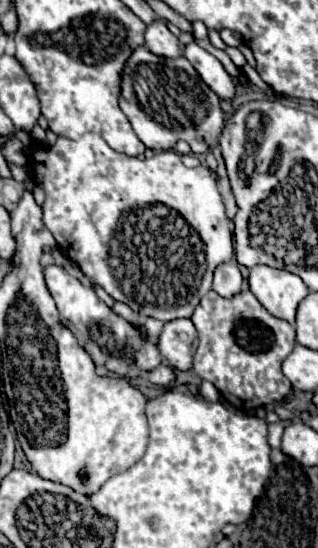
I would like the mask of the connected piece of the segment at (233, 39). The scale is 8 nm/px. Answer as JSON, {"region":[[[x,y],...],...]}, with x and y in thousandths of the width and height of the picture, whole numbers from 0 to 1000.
{"region":[[[695,53],[689,64],[695,64],[695,71],[708,75],[708,82],[726,82],[726,86],[752,86],[752,82],[764,82],[758,64],[739,60],[739,57],[726,57],[726,53]]]}

